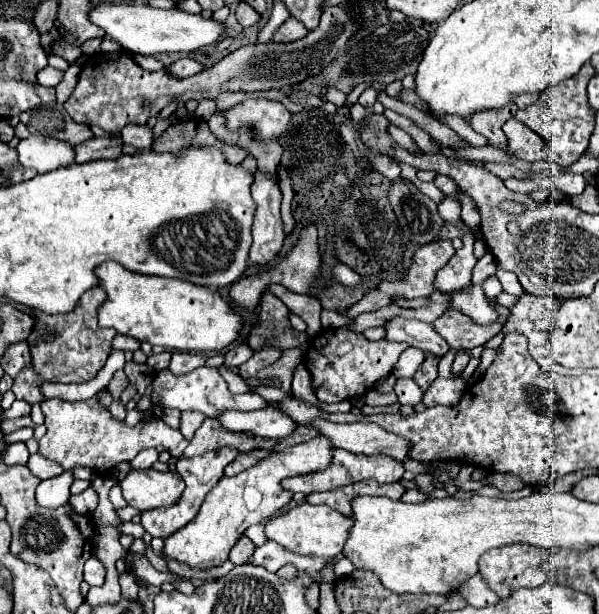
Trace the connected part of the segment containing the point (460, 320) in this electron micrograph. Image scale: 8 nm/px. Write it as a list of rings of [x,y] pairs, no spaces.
[[[492,303],[500,315],[500,321],[496,325],[476,325],[470,317],[452,311],[452,313],[444,313],[442,317],[438,317],[432,325],[434,329],[448,341],[448,343],[458,343],[458,349],[472,349],[478,345],[484,345],[490,337],[494,337],[500,329],[502,323],[506,319],[506,315],[510,313],[506,307],[500,307],[498,303]]]

